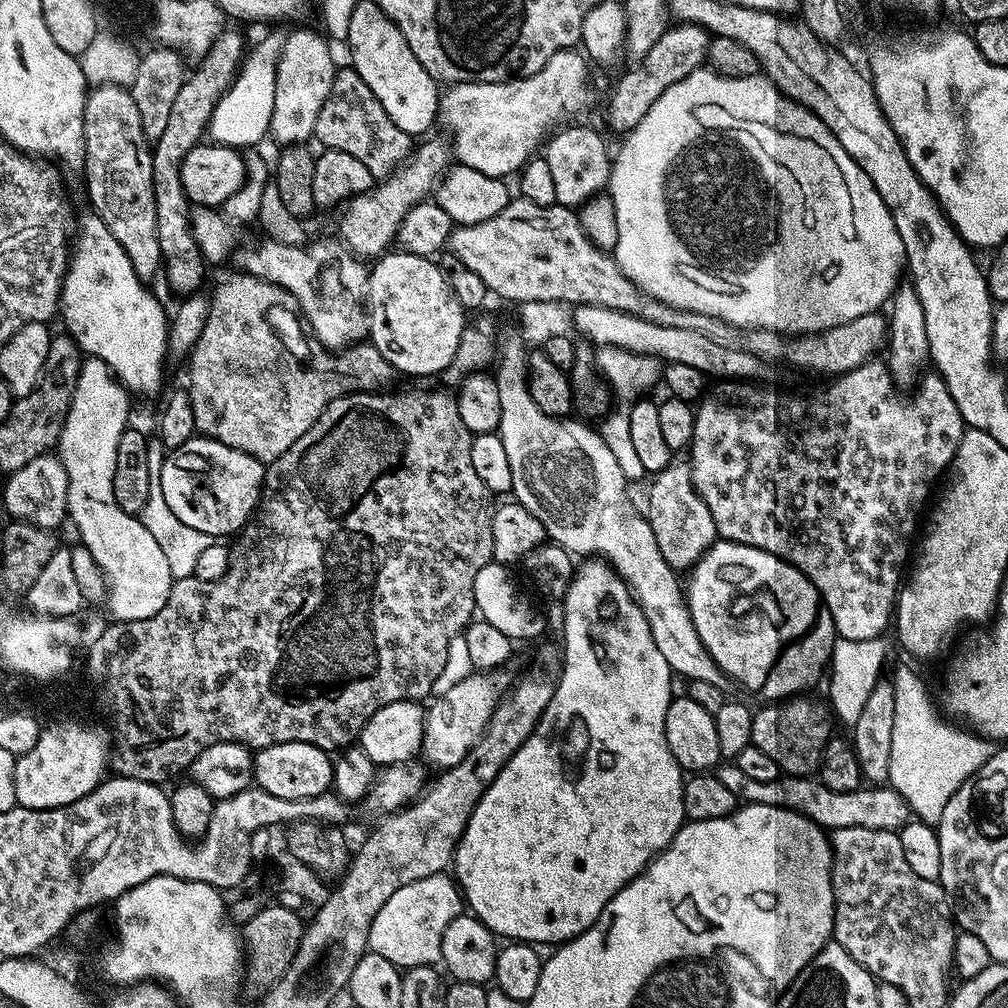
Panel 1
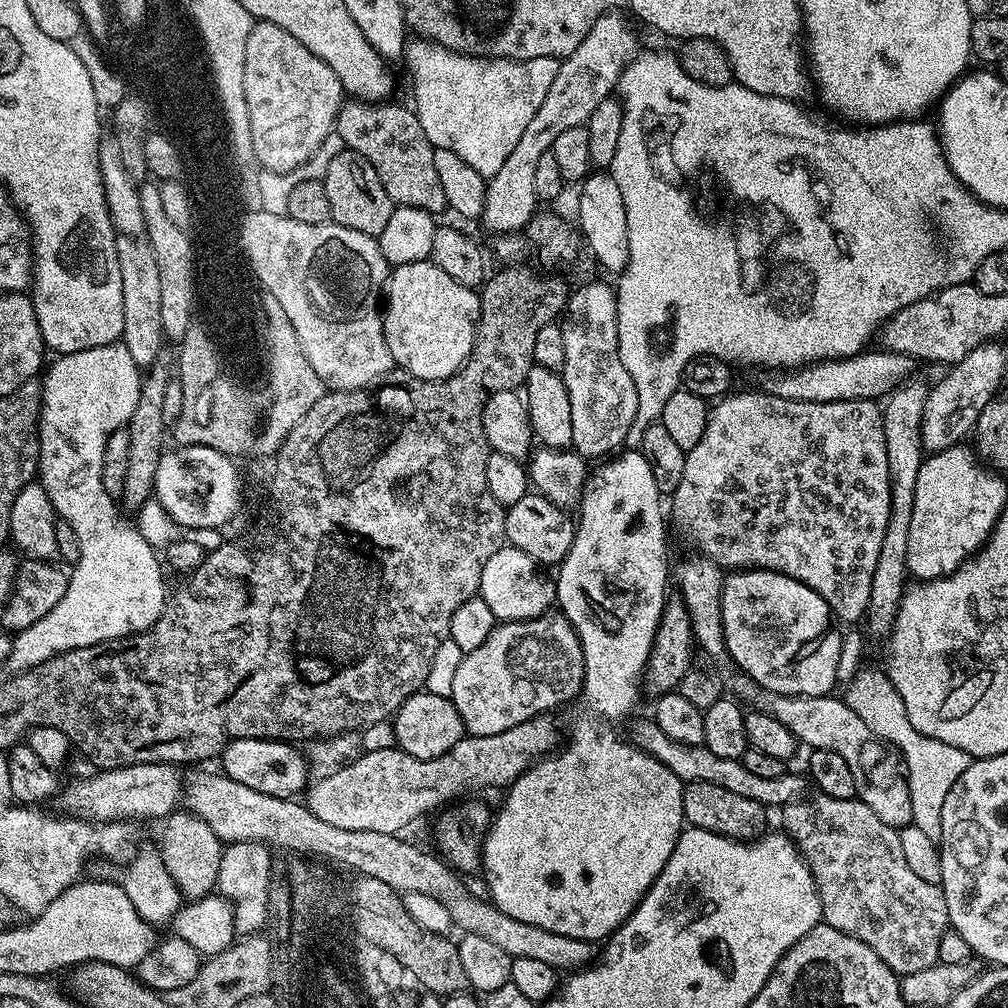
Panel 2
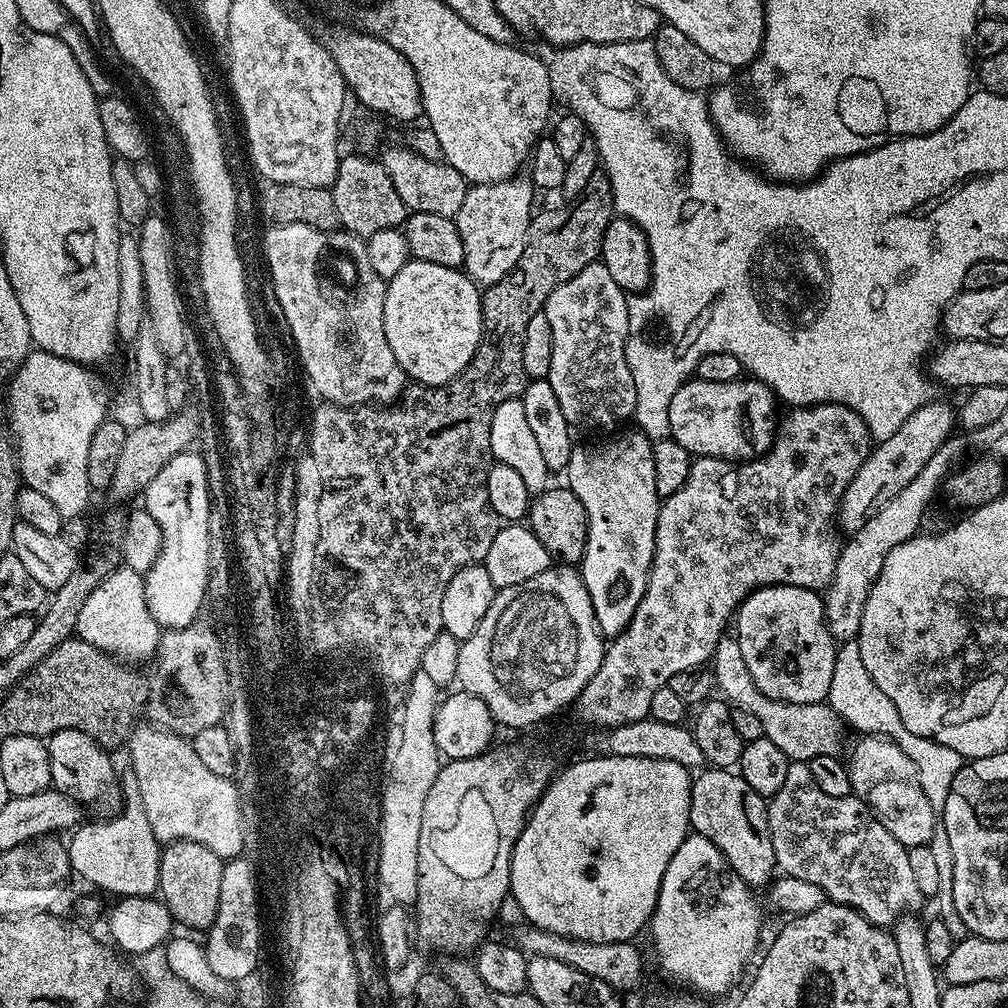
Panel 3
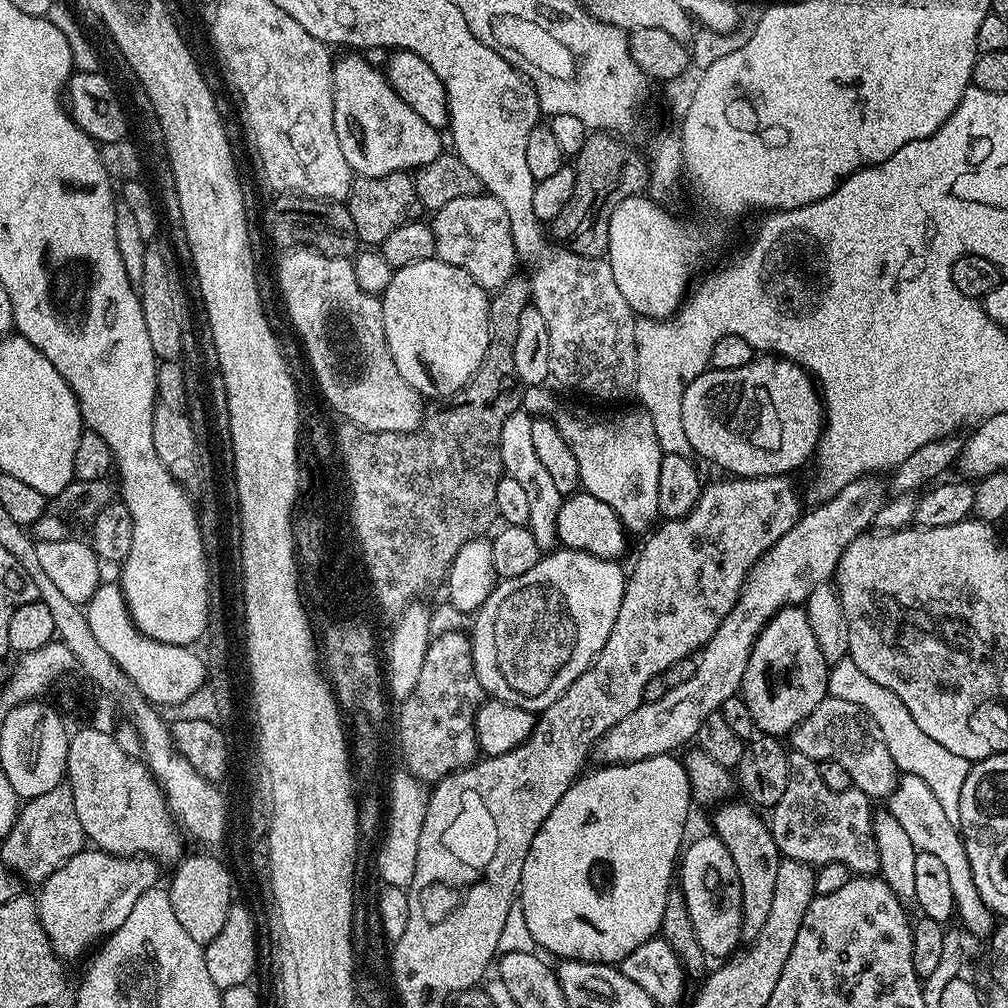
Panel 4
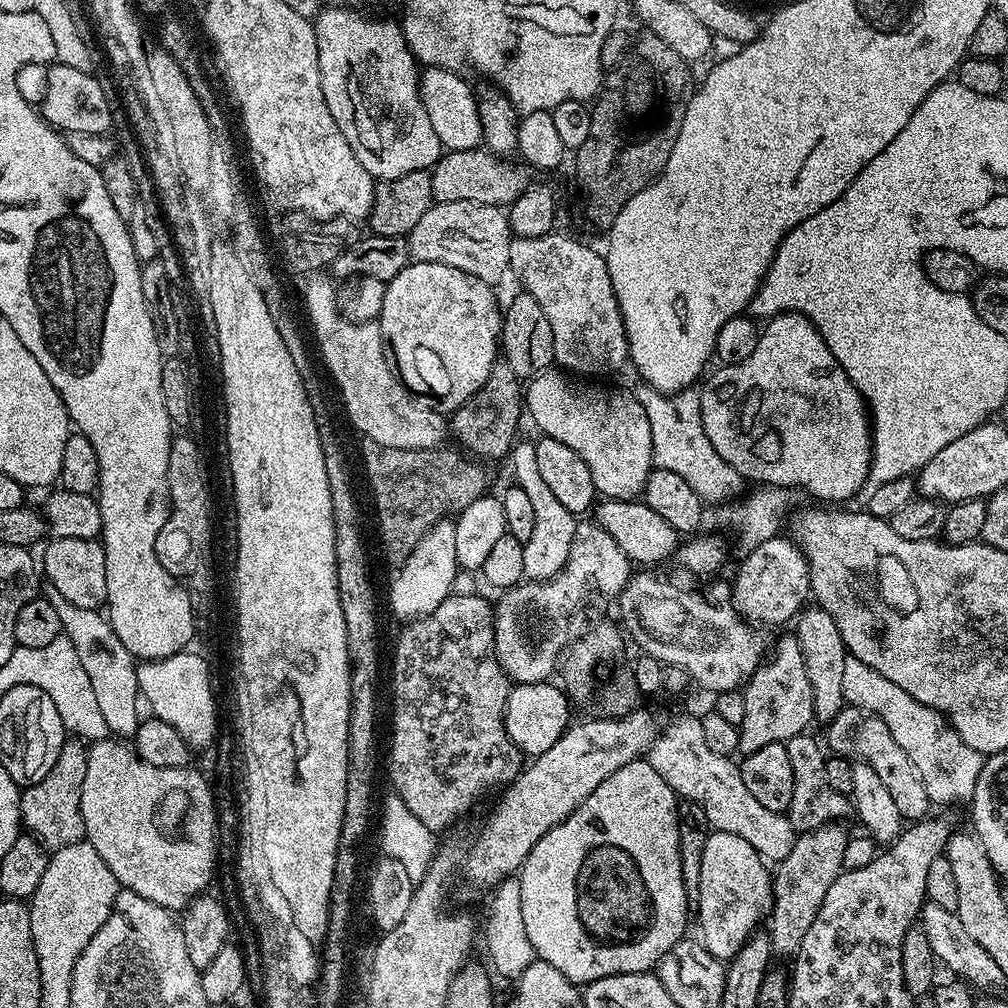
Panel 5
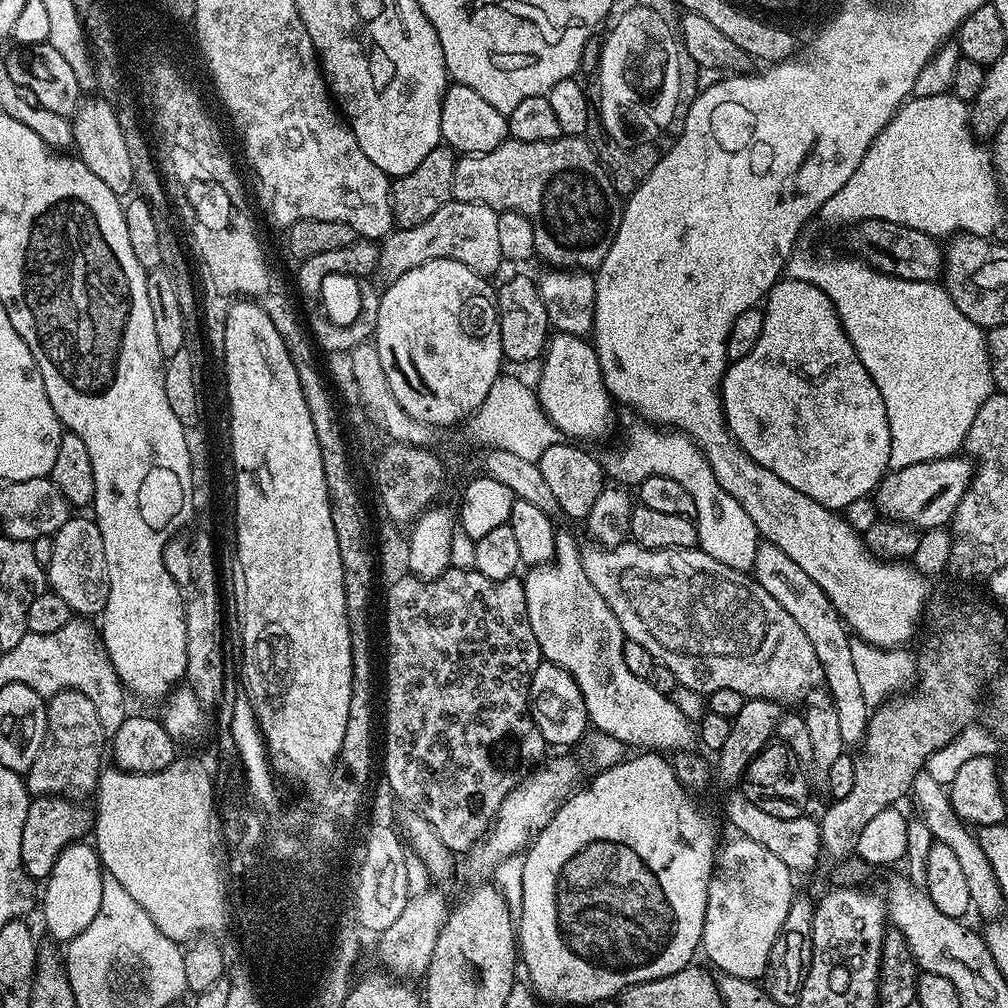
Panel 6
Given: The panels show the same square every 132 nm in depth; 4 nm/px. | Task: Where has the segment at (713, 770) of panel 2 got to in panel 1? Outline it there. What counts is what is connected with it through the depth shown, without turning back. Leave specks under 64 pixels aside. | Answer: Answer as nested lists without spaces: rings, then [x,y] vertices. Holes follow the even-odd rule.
[[[724,762],[715,769],[714,775],[744,804],[765,804],[789,808],[814,821],[819,828],[831,830],[846,826],[866,826],[866,830],[890,830],[900,832],[909,823],[908,804],[891,786],[861,786],[849,792],[830,790],[818,778],[812,776],[781,775],[774,782],[757,782],[742,774],[734,762]]]

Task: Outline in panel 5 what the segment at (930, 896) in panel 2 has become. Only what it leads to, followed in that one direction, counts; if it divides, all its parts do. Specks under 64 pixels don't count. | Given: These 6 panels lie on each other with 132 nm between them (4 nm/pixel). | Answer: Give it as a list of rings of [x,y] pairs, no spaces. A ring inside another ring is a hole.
[[[801,734],[784,741],[786,754],[790,754],[790,766],[794,769],[794,798],[790,798],[786,815],[797,833],[812,832],[823,824],[843,821],[843,816],[851,817],[854,812],[851,799],[845,793],[834,790],[826,779],[826,752],[821,741],[819,744],[808,735]]]

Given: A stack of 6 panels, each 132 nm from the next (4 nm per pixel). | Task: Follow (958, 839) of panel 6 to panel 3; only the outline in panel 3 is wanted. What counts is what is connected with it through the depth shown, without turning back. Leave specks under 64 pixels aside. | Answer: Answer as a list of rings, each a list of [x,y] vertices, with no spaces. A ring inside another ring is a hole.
[[[721,635],[718,646],[714,650],[710,661],[710,667],[719,695],[727,700],[733,708],[746,710],[751,716],[758,718],[762,725],[763,736],[782,754],[788,756],[789,761],[808,761],[819,756],[840,756],[840,747],[844,744],[844,720],[831,708],[827,702],[819,704],[795,704],[794,702],[782,702],[762,694],[750,675],[750,666],[746,666],[746,658],[742,654],[742,646],[738,646],[735,635]]]

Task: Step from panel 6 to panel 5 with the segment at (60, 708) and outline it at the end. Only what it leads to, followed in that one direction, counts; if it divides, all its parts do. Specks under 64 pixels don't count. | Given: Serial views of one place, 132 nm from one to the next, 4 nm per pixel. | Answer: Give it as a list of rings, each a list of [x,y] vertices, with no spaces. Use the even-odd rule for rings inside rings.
[[[79,738],[65,739],[58,754],[58,762],[54,762],[54,770],[50,770],[42,782],[27,785],[20,793],[20,819],[23,827],[49,850],[65,848],[85,839],[80,803],[87,765],[88,748],[85,741]]]

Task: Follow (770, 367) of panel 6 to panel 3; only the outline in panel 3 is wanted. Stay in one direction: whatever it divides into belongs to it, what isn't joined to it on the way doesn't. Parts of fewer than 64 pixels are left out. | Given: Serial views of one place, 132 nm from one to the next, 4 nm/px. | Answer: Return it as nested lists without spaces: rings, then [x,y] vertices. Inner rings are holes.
[[[689,378],[670,398],[670,436],[694,458],[709,456],[743,462],[771,449],[778,427],[778,401],[759,378],[734,382],[706,382]]]

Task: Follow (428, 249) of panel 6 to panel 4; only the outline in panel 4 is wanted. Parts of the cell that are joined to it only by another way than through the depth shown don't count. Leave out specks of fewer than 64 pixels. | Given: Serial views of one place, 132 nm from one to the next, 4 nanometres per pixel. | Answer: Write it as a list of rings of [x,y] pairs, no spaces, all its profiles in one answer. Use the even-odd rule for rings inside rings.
[[[487,194],[454,198],[454,202],[446,202],[446,206],[435,209],[433,216],[436,217],[431,217],[430,223],[439,260],[466,270],[466,274],[485,290],[498,289],[512,279],[518,261],[510,230],[510,214],[506,214],[498,198]]]

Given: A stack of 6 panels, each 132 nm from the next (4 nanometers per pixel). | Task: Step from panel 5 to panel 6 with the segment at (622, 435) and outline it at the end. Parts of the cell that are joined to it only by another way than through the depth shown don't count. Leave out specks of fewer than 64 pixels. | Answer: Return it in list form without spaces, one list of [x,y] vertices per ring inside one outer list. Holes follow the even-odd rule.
[[[556,332],[546,345],[540,366],[538,400],[554,426],[576,442],[602,439],[612,428],[608,405],[612,406],[614,401],[602,380],[595,347],[583,337]]]

